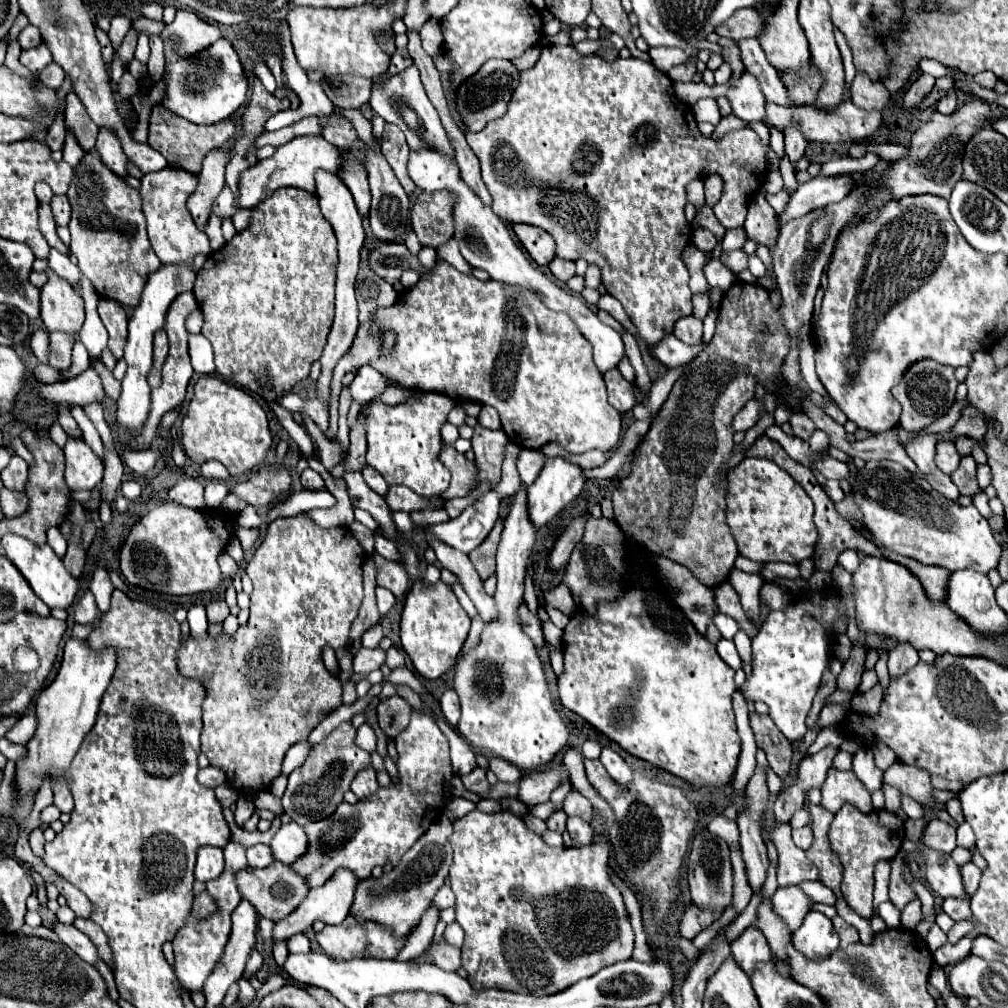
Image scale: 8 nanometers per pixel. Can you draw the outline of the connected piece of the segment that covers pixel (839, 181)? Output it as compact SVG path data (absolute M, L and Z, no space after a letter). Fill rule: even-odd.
M835 175L835 177L815 177L807 183L801 183L797 193L791 197L785 213L779 217L781 223L789 219L801 217L811 209L841 201L853 187L853 179L849 175Z

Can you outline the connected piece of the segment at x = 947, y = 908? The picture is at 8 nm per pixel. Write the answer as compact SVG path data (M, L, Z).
M949 897L943 903L943 911L953 919L953 921L965 921L971 919L971 909L969 909L969 899L967 897Z

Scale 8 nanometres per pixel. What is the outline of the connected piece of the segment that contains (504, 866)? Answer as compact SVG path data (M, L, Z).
M475 809L453 823L451 845L455 851L455 857L453 857L453 865L449 871L449 883L451 883L451 889L457 897L457 901L455 901L457 923L465 931L465 943L461 947L461 951L463 951L461 957L463 957L463 969L469 973L469 983L475 989L495 987L495 989L503 989L503 991L515 991L515 993L553 995L553 993L559 993L559 991L571 987L579 979L595 975L597 971L601 971L601 967L607 967L609 963L617 963L621 959L631 959L635 935L633 935L633 927L629 923L629 911L625 909L623 895L609 875L609 843L607 841L591 843L585 847L573 847L573 849L549 847L539 835L531 833L525 827L521 817L517 817L509 811L499 811L493 815L487 815L487 813L481 813Z

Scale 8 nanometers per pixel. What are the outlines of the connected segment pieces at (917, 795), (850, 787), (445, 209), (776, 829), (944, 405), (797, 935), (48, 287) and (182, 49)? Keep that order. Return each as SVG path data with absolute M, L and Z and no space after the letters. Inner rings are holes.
M895 761L885 773L883 773L883 785L897 787L903 795L915 799L923 807L935 807L935 801L931 797L933 787L929 781L929 773L905 763Z
M829 771L827 781L821 787L823 799L821 807L837 813L843 803L853 803L861 811L873 811L871 805L871 793L865 789L865 785L855 777L853 771Z
M447 191L419 193L411 209L411 227L421 245L439 247L453 235L453 197Z
M785 823L773 825L769 829L769 839L779 851L779 867L777 867L779 887L799 885L803 881L819 881L817 867L807 859L805 851L795 847L789 825Z
M931 359L919 361L913 367L909 367L909 371L901 379L901 383L897 387L893 387L893 397L903 407L901 421L899 421L901 429L905 429L909 433L917 433L917 431L929 427L935 419L939 419L941 415L945 415L951 409L951 405L955 403L955 387L957 387L957 379L955 379L953 371L955 371L953 367L939 365L937 361L931 361Z
M809 911L807 919L793 933L793 945L809 957L825 957L839 947L839 935L829 917L819 911Z
M49 271L49 281L41 289L41 319L47 331L63 331L67 335L73 335L75 341L79 341L77 333L85 321L83 299L79 293L75 293L73 287L69 287L69 283L65 283L65 279L57 279L57 275L53 275L51 271Z
M179 9L175 21L167 23L159 35L163 39L165 59L169 63L197 55L199 51L211 47L217 39L223 37L217 25L199 19L189 9Z

